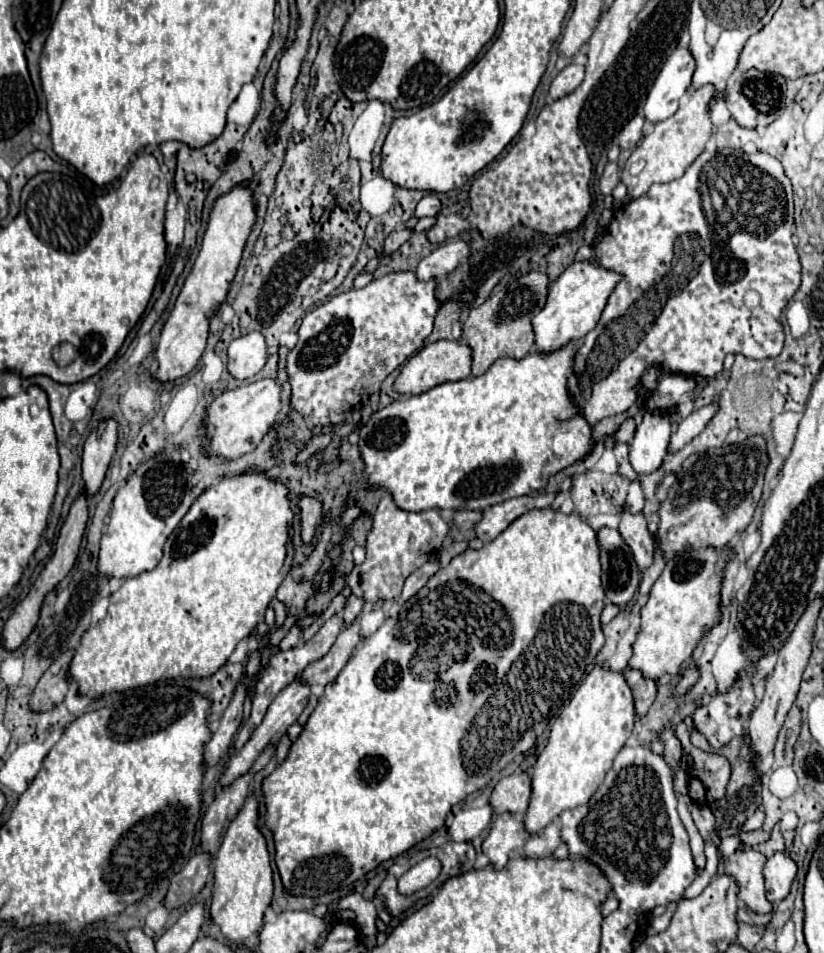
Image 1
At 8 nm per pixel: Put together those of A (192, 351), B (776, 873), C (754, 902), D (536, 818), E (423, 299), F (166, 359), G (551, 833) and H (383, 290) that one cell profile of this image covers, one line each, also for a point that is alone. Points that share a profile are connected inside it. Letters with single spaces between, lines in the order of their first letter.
A F
B
C
D
E H
G

